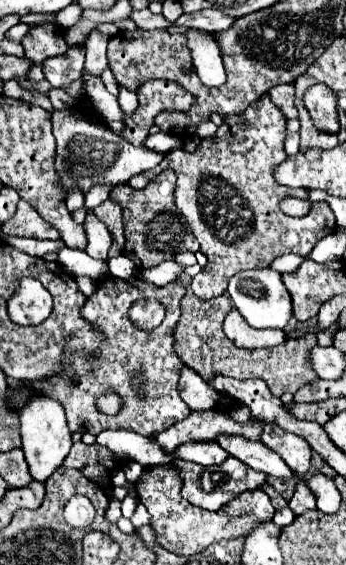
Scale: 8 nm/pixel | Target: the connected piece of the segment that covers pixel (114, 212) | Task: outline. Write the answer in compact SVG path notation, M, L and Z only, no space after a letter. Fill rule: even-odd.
M107 199L103 201L97 209L95 209L95 215L105 223L105 227L113 233L113 245L109 249L109 257L117 257L123 253L123 243L125 243L125 235L123 235L123 227L121 227L121 211L117 209L117 205Z

